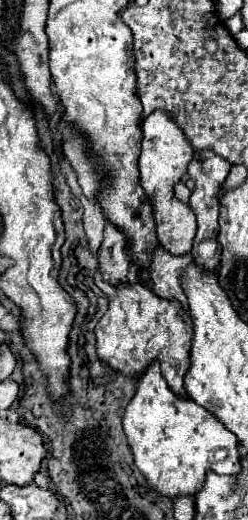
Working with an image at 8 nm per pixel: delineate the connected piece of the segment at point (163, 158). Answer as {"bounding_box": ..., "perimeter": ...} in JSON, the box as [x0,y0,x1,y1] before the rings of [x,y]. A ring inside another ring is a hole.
{"bounding_box":[139,111,197,255],"perimeter":[[[155,111],[151,113],[143,125],[143,141],[141,141],[141,153],[139,153],[139,183],[145,189],[149,203],[153,207],[153,219],[157,225],[157,239],[161,247],[173,255],[185,255],[191,251],[193,233],[197,229],[193,211],[189,211],[189,205],[181,203],[173,187],[181,181],[181,177],[187,173],[189,162],[193,157],[193,149],[189,141],[183,137],[179,127],[167,117],[167,113]],[[191,213],[191,215],[189,215]]]}

